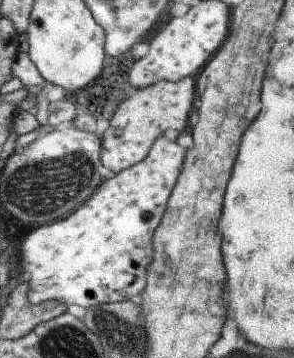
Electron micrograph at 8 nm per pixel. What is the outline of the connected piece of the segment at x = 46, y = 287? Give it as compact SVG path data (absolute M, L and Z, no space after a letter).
M163 135L151 145L145 159L129 169L119 171L99 185L99 189L71 215L61 221L53 221L51 225L41 225L39 229L29 231L19 241L19 271L21 283L27 285L27 301L31 305L43 305L47 301L63 303L65 307L77 305L83 309L91 309L97 305L113 305L125 303L141 295L145 287L147 269L153 261L153 235L167 211L167 203L171 191L179 179L185 149L177 143L167 141Z

